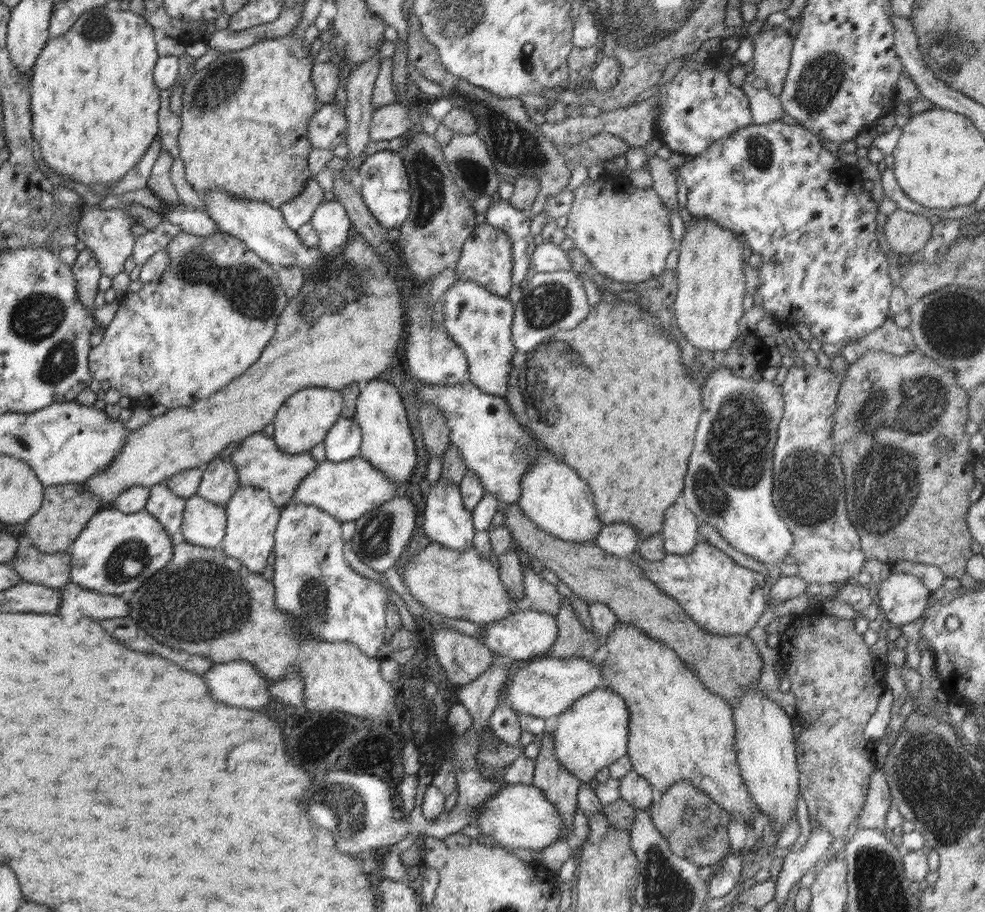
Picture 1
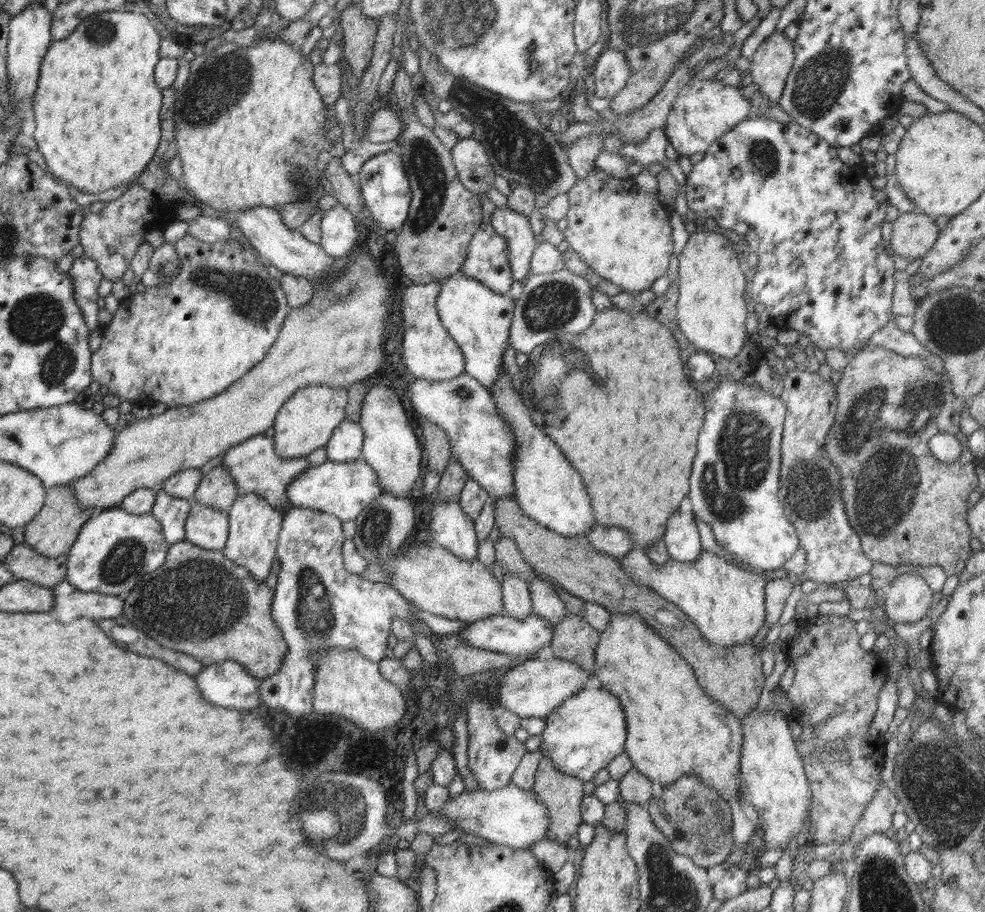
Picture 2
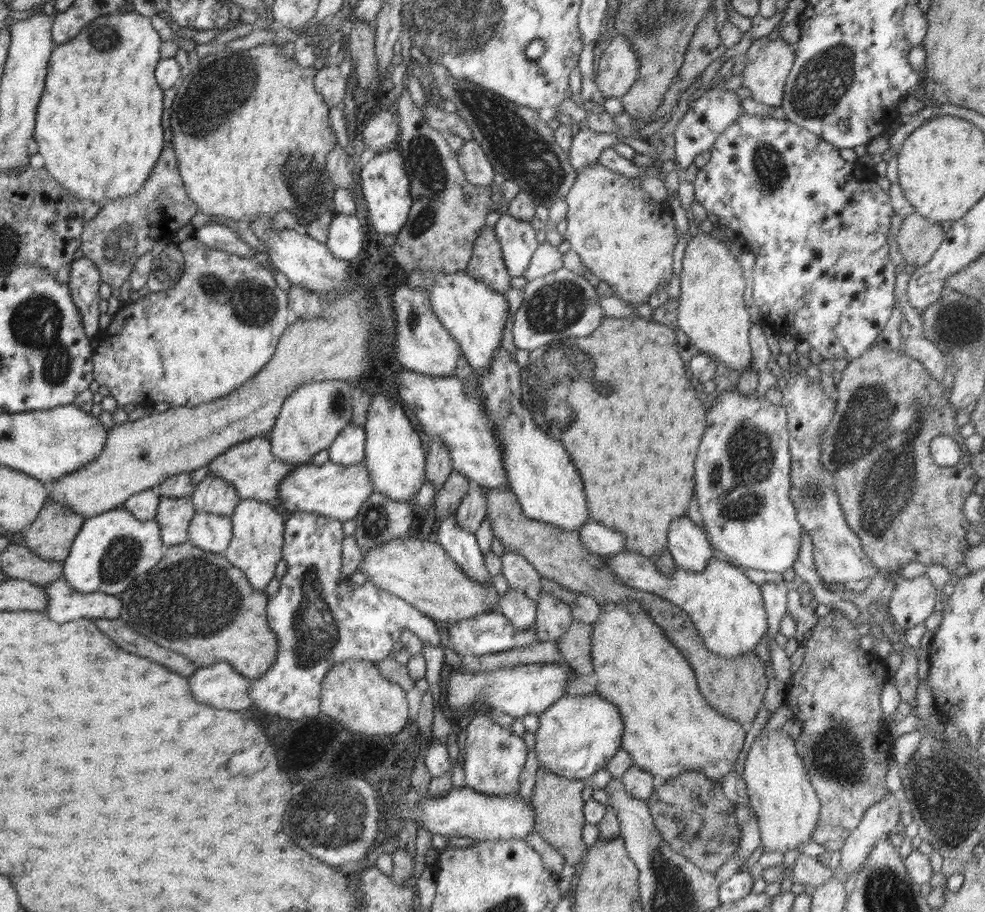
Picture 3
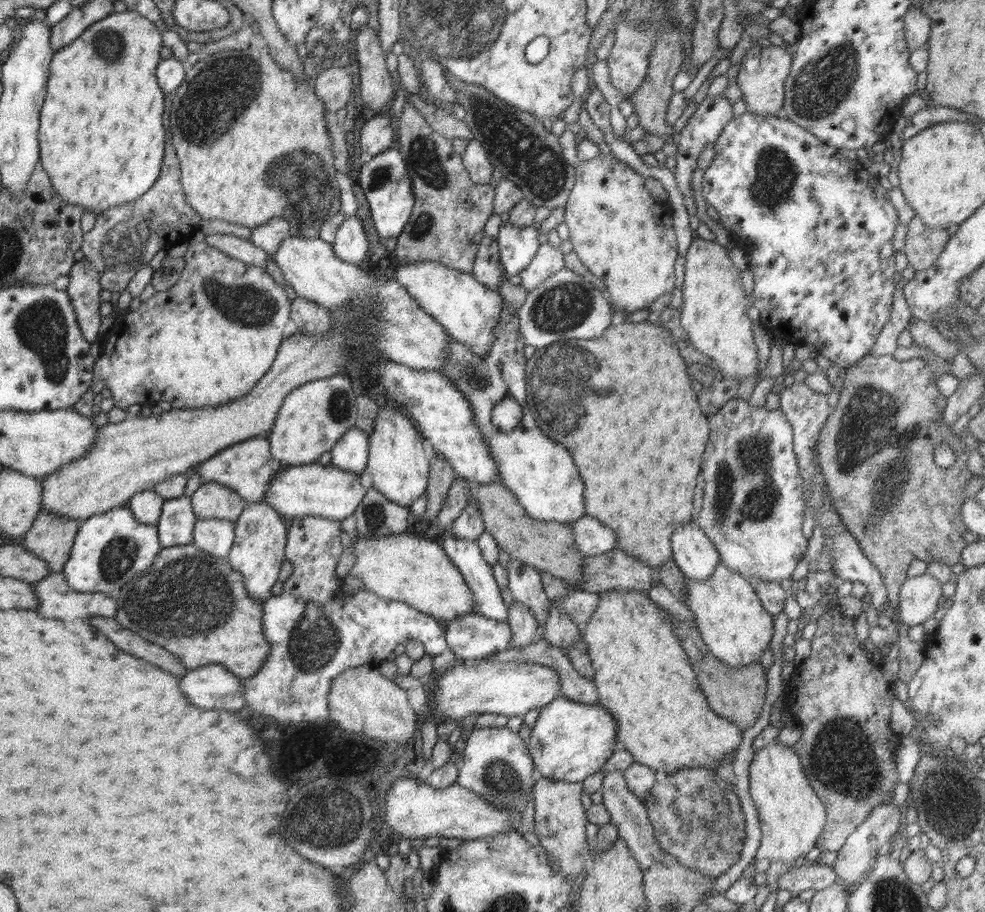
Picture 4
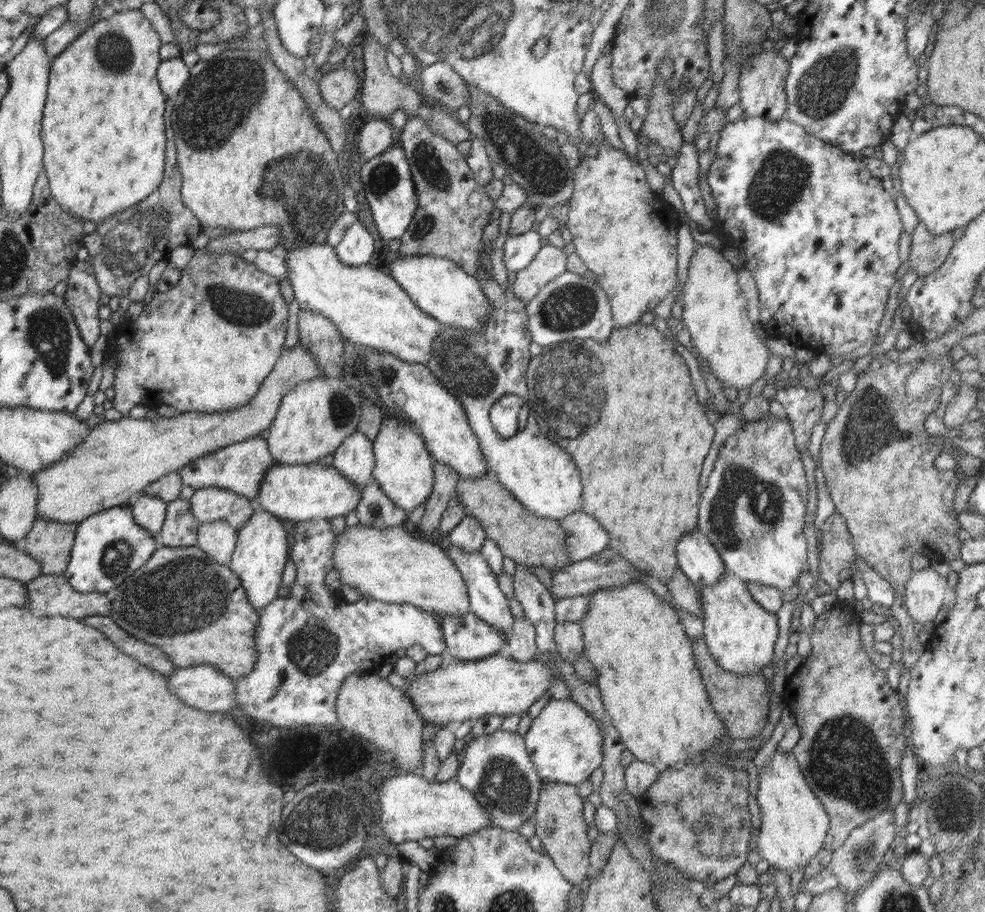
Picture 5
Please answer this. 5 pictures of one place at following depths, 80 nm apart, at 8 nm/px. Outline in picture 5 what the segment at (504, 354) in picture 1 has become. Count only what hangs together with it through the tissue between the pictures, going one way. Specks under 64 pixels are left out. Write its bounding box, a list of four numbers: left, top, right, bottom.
[389,256,492,332]

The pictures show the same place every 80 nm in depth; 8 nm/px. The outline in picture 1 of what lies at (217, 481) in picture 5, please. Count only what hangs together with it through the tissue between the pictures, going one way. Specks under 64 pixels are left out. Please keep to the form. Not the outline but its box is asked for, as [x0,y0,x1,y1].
[230,431,317,509]

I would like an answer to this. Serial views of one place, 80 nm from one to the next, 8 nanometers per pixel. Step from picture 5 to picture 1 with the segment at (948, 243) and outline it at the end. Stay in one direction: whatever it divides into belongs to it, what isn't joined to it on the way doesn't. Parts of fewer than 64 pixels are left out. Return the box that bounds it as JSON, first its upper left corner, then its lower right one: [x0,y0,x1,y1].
[883,208,933,260]

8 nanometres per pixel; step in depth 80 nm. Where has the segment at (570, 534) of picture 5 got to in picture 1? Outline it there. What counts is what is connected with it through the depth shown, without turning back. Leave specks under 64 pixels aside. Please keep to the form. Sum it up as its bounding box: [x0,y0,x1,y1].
[594,522,640,557]

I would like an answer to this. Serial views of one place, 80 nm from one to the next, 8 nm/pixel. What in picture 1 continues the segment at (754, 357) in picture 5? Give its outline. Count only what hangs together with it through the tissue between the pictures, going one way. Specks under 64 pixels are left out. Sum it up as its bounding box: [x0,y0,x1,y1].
[673,217,746,352]

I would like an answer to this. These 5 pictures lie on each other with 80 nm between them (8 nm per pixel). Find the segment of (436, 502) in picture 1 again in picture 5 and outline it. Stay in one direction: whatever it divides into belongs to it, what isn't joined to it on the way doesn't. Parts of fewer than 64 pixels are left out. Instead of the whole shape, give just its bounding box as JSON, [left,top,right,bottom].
[447,544,515,642]

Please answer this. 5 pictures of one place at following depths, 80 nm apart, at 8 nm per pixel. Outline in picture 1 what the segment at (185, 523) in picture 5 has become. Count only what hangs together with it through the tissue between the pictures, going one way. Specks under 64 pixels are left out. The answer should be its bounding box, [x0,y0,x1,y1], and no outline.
[145,483,185,538]

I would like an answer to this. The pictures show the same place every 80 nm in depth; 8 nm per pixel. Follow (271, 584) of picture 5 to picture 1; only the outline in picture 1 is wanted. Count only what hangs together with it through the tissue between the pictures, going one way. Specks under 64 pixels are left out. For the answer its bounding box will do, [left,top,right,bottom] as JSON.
[220,485,281,574]

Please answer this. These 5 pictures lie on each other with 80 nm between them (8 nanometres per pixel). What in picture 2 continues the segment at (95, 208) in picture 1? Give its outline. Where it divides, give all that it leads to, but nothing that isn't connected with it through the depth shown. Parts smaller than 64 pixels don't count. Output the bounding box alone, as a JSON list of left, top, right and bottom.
[79,86,194,283]

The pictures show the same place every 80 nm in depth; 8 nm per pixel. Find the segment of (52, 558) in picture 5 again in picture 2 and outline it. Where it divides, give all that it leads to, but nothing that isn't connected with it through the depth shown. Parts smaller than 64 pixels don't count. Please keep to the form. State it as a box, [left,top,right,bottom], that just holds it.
[25,485,95,558]

